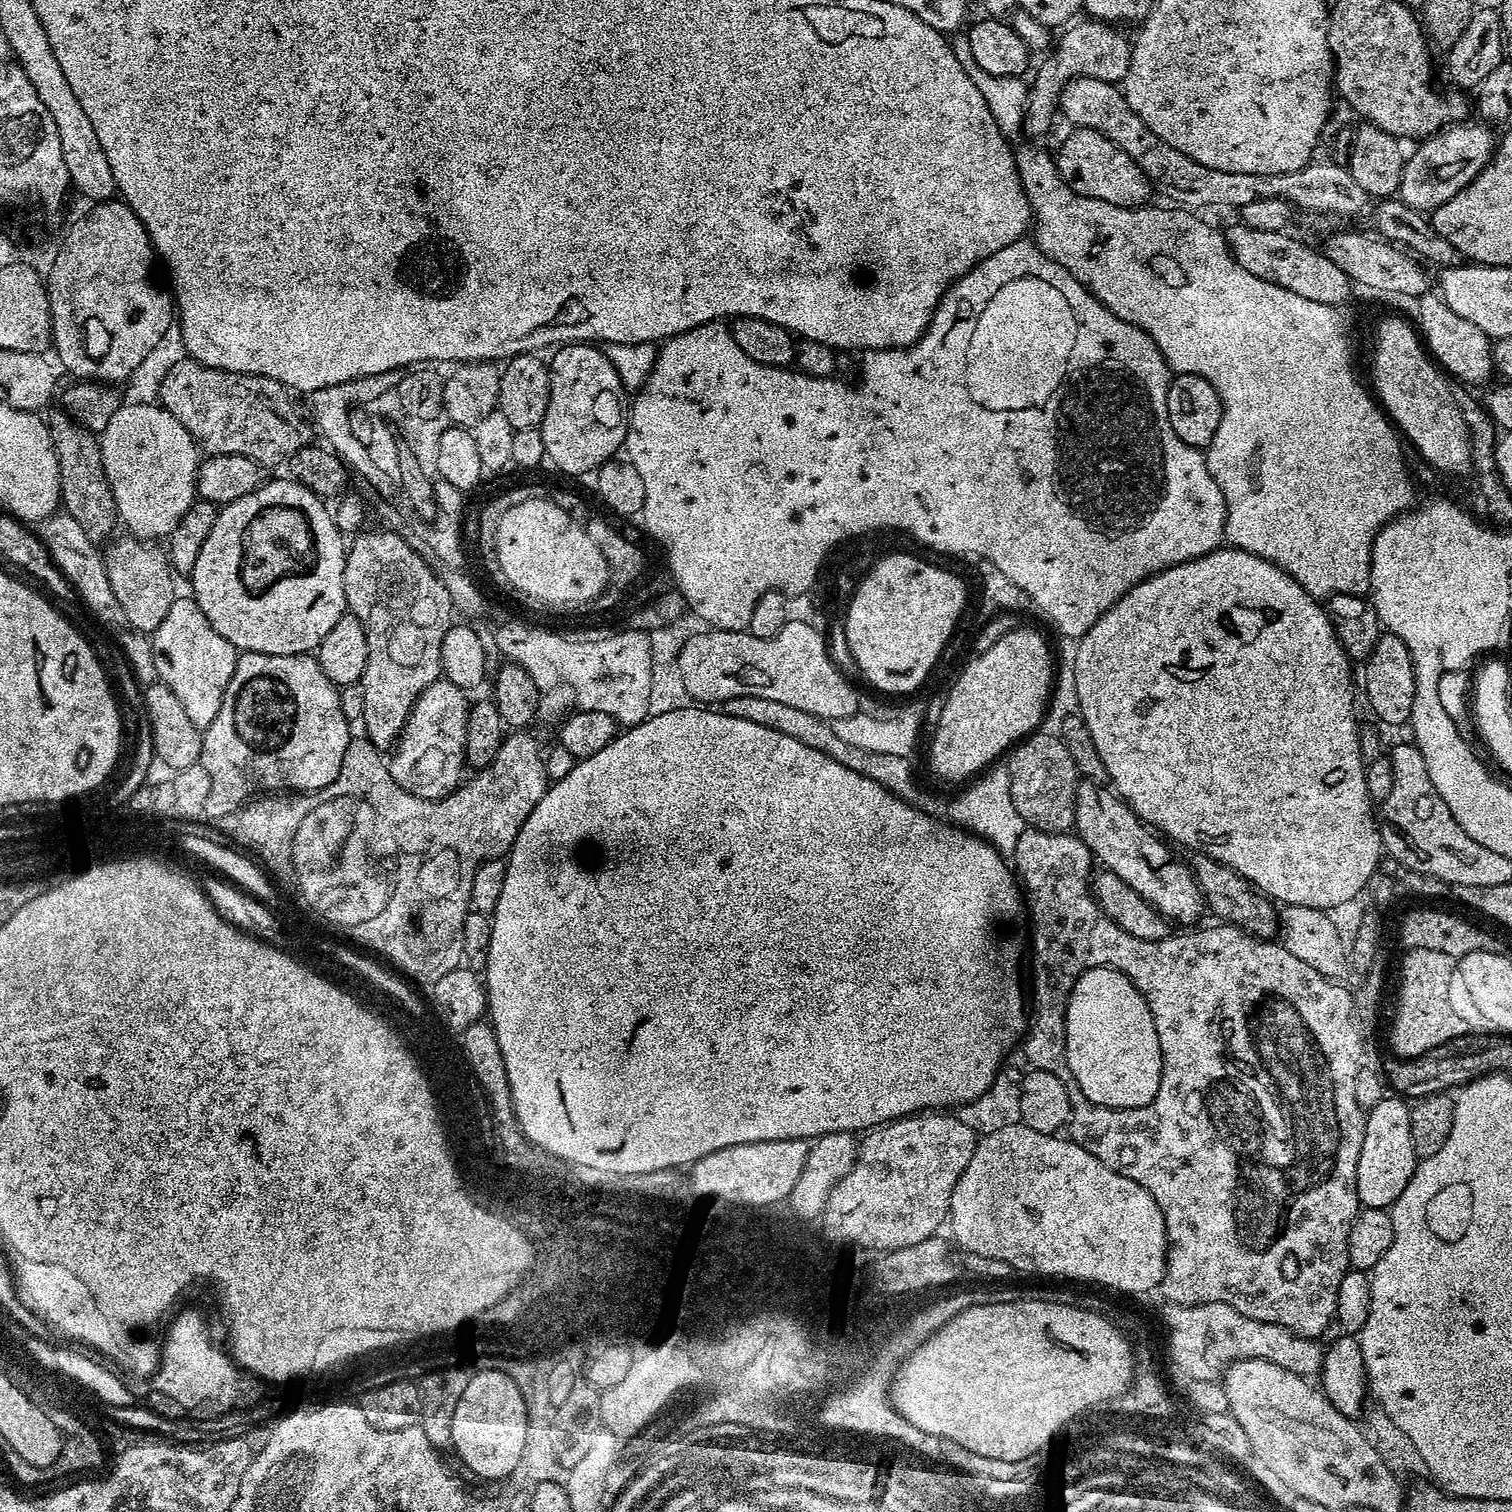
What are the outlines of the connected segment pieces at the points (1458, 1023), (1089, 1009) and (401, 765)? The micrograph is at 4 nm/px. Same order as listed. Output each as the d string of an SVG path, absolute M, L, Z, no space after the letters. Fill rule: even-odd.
M1409 948L1400 960L1400 985L1396 988L1396 1013L1392 1016L1391 1055L1404 1060L1424 1056L1430 1050L1465 1035L1464 1020L1452 1005L1448 983L1454 980L1454 960L1436 950Z
M1088 968L1076 979L1064 1014L1064 1058L1073 1083L1092 1104L1118 1109L1141 1108L1157 1096L1163 1060L1156 1021L1141 992L1116 968Z
M443 678L435 680L420 692L420 697L410 710L406 726L400 731L399 740L387 757L390 778L394 778L402 790L418 798L440 800L460 787L466 769L464 751L470 707L468 696L465 689Z

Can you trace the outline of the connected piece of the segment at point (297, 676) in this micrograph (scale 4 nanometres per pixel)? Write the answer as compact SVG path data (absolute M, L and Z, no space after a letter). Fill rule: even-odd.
M240 652L236 657L234 674L224 691L218 718L214 718L214 722L210 722L210 726L203 729L202 732L204 741L199 764L206 770L206 774L210 774L210 795L206 797L204 816L215 821L223 815L237 813L257 794L272 794L277 790L287 790L292 794L307 794L330 786L330 782L334 782L334 778L338 778L338 770L342 770L342 754L346 754L346 746L354 739L354 732L348 728L351 728L350 721L346 718L346 714L342 714L337 685L332 684L330 678L326 678L326 674L322 674L322 666L317 662L315 655L279 656L261 652Z

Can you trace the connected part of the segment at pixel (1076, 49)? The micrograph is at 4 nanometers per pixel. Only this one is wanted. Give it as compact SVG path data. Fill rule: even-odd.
M1091 18L1084 22L1069 25L1058 40L1055 41L1048 57L1036 70L1034 80L1029 83L1027 106L1024 108L1023 135L1030 140L1046 135L1058 114L1061 90L1069 79L1079 76L1098 78L1099 81L1111 84L1123 83L1129 72L1129 62L1132 57L1131 41L1125 37L1119 27L1101 20ZM1052 54L1052 55L1051 55Z

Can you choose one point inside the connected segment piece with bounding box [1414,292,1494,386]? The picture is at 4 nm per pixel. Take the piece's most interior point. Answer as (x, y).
(1458, 346)

